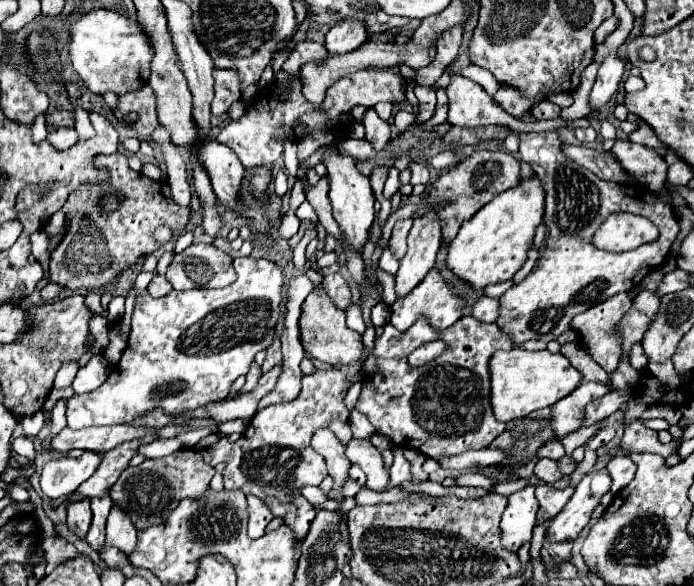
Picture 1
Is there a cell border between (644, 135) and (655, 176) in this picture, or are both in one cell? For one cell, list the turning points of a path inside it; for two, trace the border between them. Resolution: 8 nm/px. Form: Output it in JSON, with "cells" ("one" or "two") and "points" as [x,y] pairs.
{"cells":"two","points":[[626,138],[632,143],[641,143],[646,147],[651,147],[652,149],[655,149],[655,151],[657,151],[659,155],[664,157]]}

